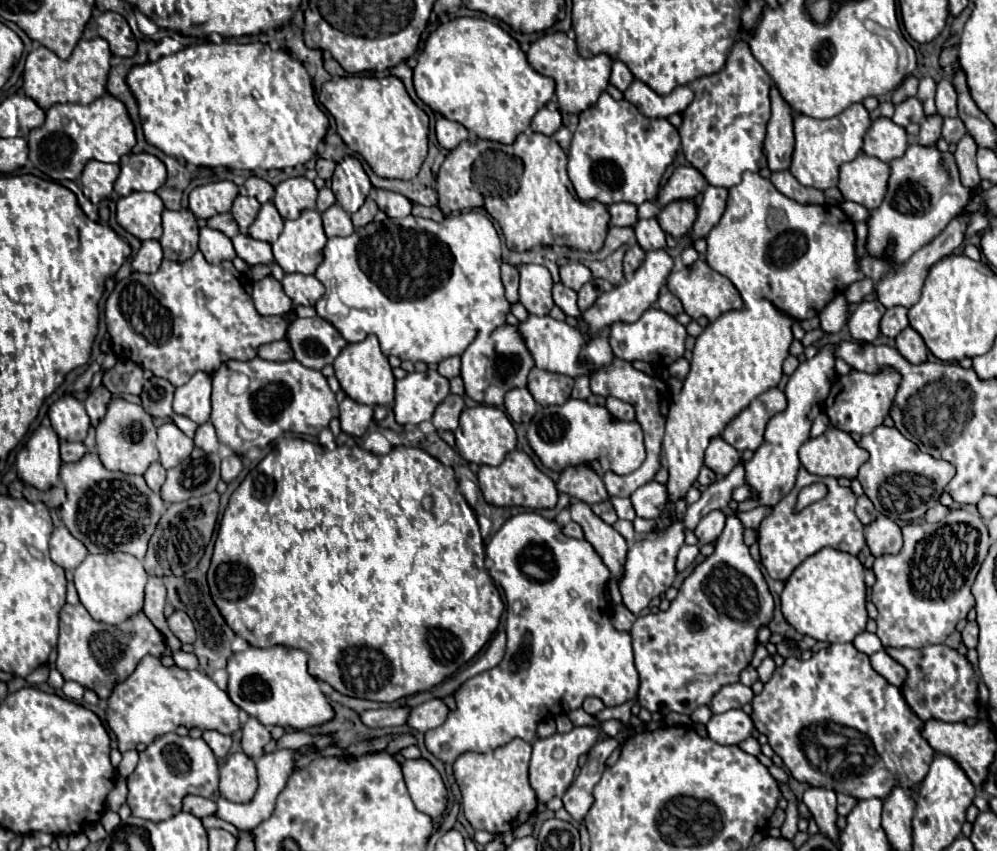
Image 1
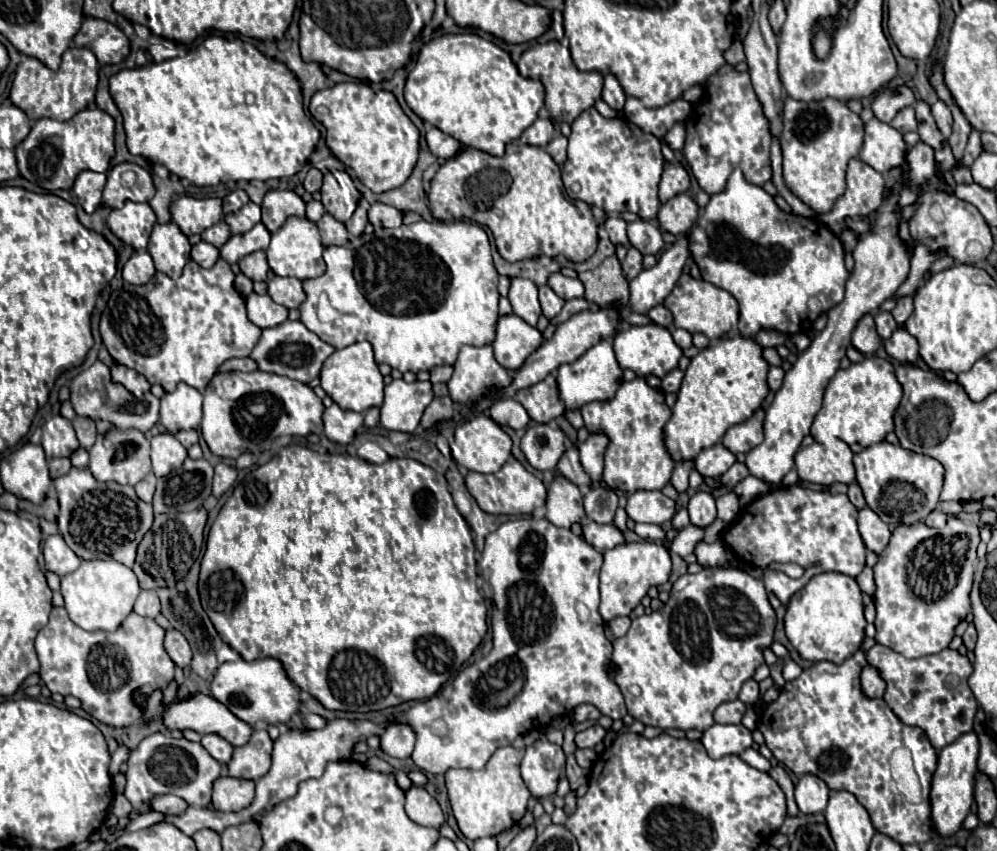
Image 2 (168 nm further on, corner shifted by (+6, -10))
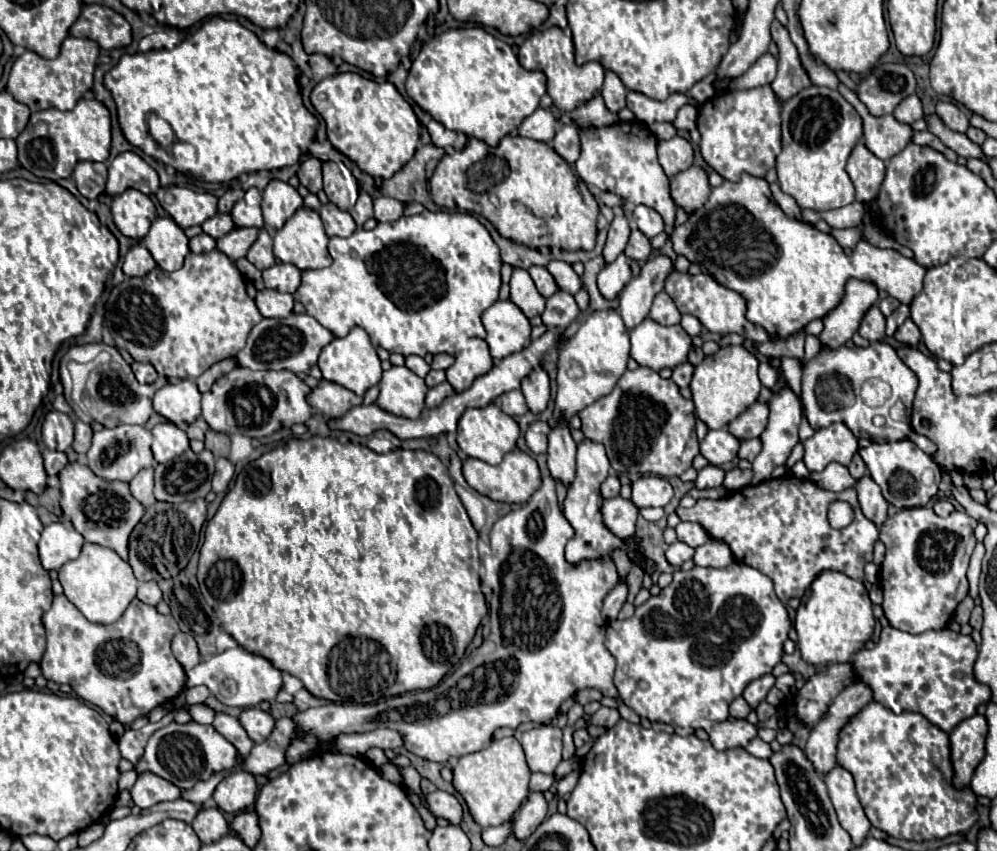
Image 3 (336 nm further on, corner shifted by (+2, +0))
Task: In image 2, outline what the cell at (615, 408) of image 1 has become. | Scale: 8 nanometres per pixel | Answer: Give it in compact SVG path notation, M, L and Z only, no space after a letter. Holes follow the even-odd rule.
M591 433L585 443L579 445L579 459L585 471L593 481L601 481L603 471L603 455L609 445L609 437L605 433Z

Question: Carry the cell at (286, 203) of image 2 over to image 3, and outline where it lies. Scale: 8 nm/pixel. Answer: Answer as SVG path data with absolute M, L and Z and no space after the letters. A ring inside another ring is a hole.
M273 179L263 191L261 207L263 207L265 225L273 229L281 229L285 221L293 217L293 213L299 207L303 207L303 197L289 183Z

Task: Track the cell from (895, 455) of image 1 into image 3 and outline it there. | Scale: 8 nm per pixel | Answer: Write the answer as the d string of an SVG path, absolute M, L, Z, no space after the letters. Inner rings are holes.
M913 441L871 443L869 447L859 449L859 453L861 453L861 457L869 469L869 475L881 487L887 503L895 505L897 509L923 507L931 501L931 497L939 489L941 473L939 473L937 463L927 453L923 453Z

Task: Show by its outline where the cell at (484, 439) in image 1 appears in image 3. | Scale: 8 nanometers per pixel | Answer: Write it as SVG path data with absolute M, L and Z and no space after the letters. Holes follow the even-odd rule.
M493 403L481 407L481 409L469 407L469 409L465 409L465 413L459 419L457 443L459 443L461 451L465 451L469 457L481 459L485 463L491 463L491 465L501 463L503 455L515 449L517 439L519 439L519 425L517 425L517 421L513 417L505 415Z

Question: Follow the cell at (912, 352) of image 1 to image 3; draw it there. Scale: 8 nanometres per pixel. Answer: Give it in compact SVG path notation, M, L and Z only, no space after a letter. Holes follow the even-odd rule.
M907 319L899 329L897 329L897 333L895 333L895 339L897 341L901 341L901 343L905 343L905 345L911 345L911 347L915 347L917 343L919 343L919 339L921 339L921 333L919 333L919 327L911 321L911 319Z

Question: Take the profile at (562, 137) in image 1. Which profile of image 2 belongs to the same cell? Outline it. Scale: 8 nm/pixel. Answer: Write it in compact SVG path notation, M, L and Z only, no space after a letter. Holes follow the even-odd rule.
M563 135L555 137L555 139L545 147L545 151L553 157L553 161L555 161L557 165L563 165L565 159L567 159L567 137L563 137Z

